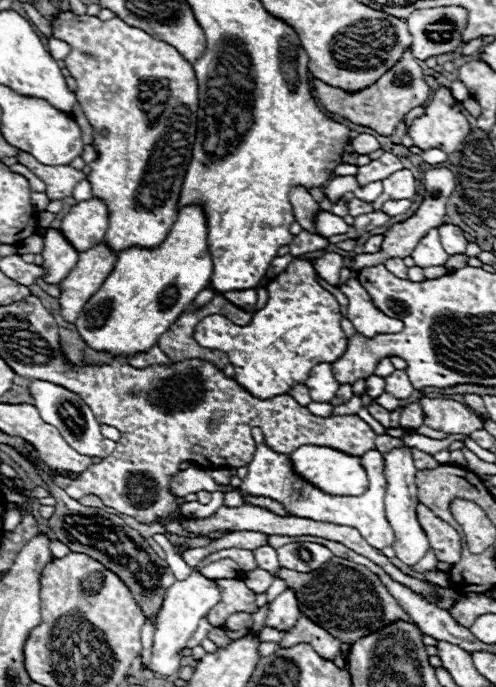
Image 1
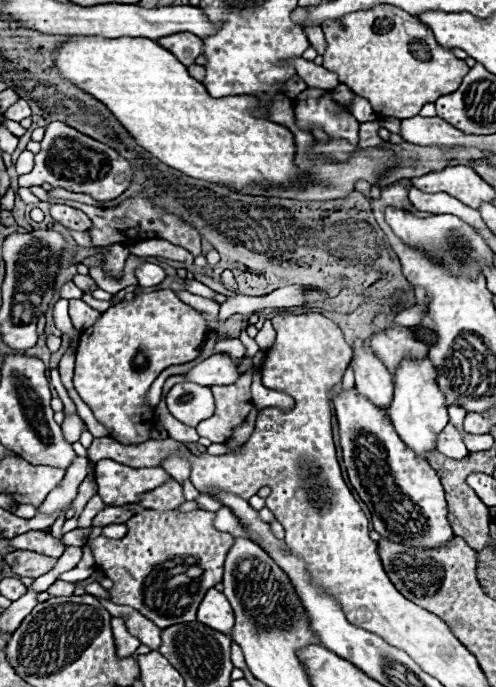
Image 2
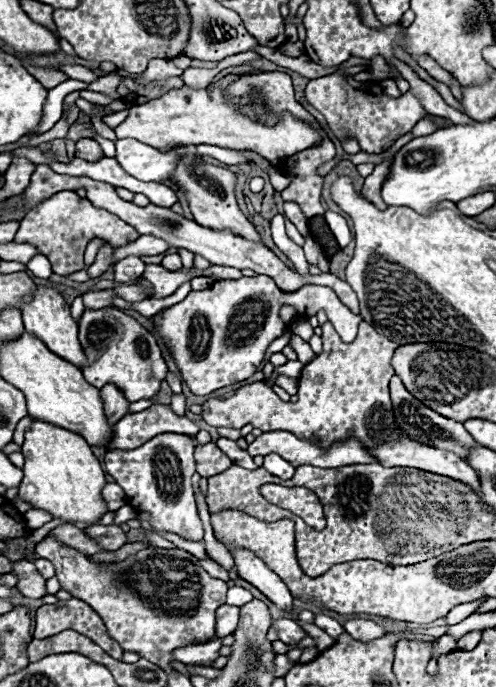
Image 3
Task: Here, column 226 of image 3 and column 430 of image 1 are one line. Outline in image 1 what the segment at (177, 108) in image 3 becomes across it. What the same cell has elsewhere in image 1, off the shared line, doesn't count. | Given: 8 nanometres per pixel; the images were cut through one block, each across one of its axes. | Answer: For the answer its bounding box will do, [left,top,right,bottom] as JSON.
[408,88,470,154]

